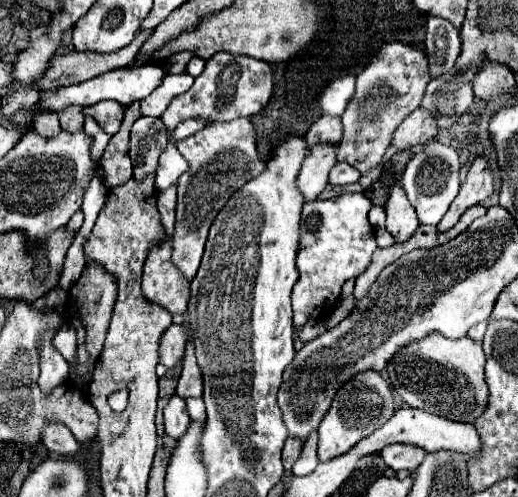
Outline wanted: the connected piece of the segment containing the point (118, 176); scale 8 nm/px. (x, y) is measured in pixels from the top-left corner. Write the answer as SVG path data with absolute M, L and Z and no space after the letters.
M135 101L133 105L127 105L125 109L125 117L123 117L123 125L121 129L111 137L99 165L103 167L103 185L107 189L113 189L117 185L123 185L125 181L131 179L131 159L127 155L129 151L129 135L131 135L131 125L141 117L141 109L139 109L139 101Z

